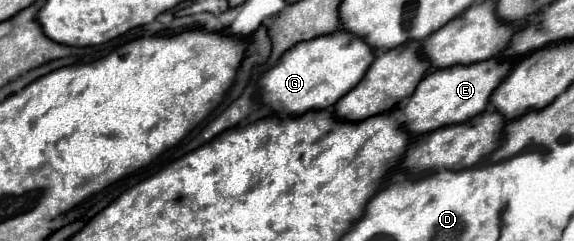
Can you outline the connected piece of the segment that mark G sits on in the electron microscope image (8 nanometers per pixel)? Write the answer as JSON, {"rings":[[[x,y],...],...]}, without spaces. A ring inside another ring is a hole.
{"rings":[[[339,30],[327,34],[327,38],[313,38],[311,42],[299,42],[279,58],[257,82],[257,96],[277,116],[301,116],[311,110],[329,110],[363,74],[373,62],[373,50],[359,38]]]}

